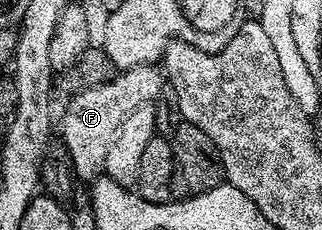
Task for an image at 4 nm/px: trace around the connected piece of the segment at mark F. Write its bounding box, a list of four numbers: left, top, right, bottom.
[57,64,165,181]

